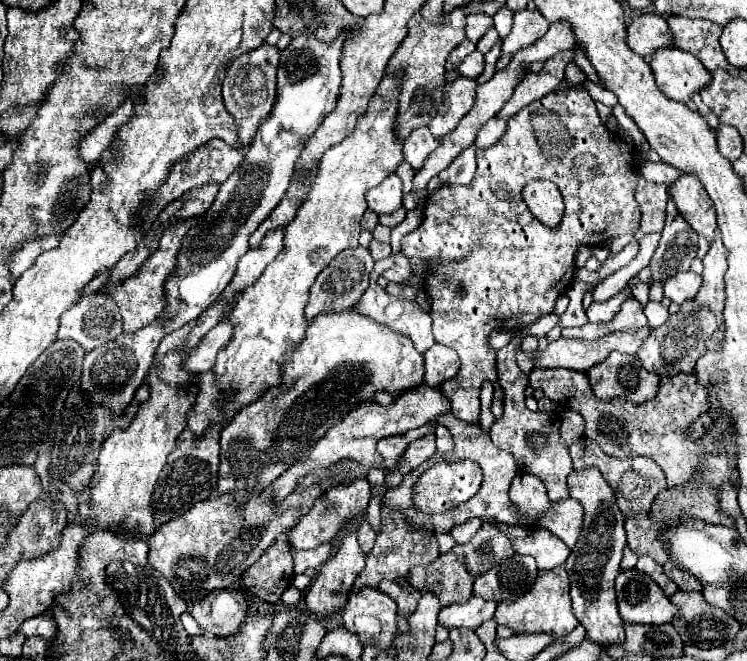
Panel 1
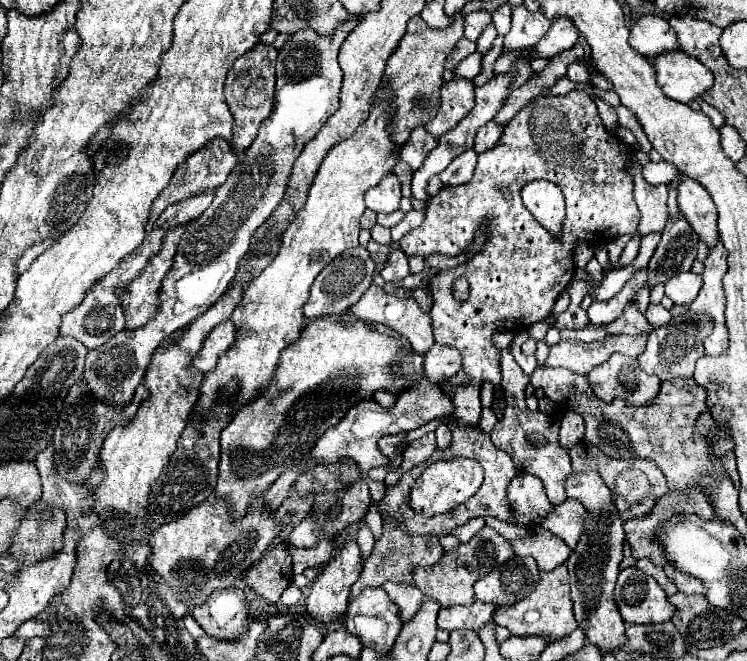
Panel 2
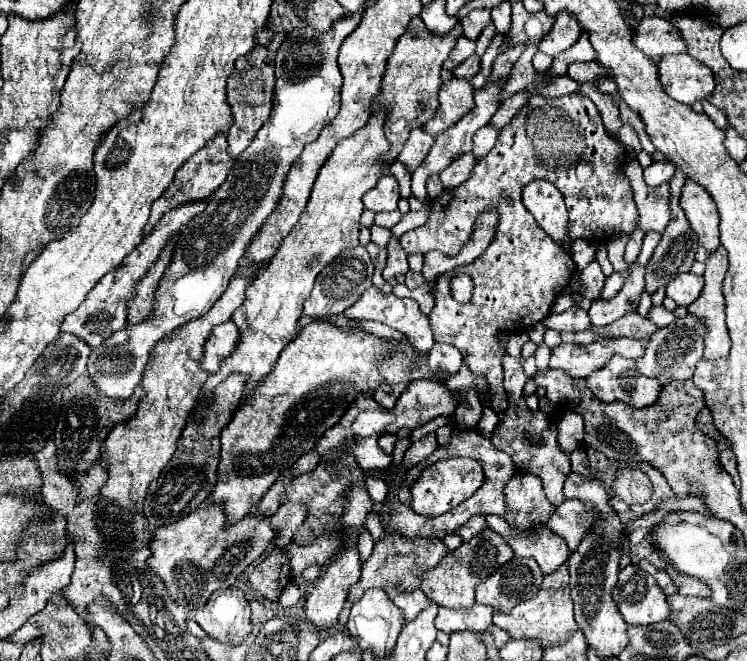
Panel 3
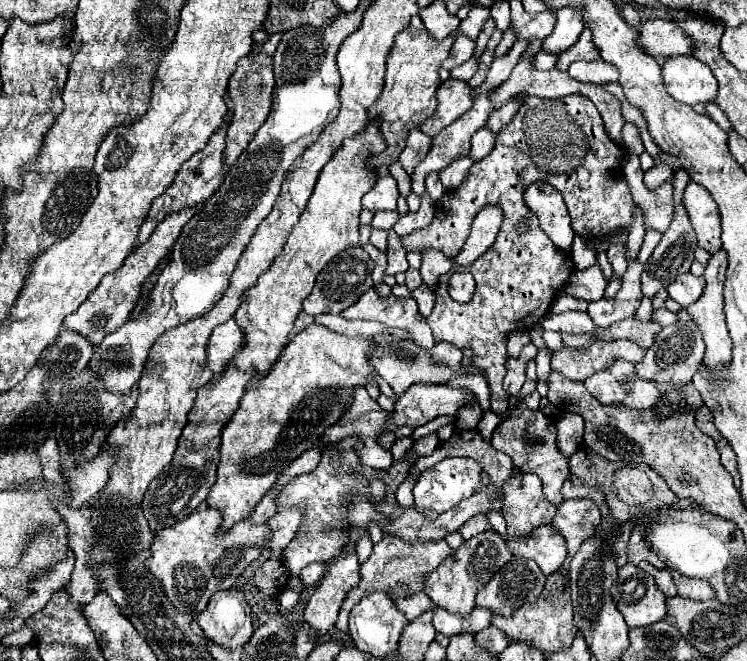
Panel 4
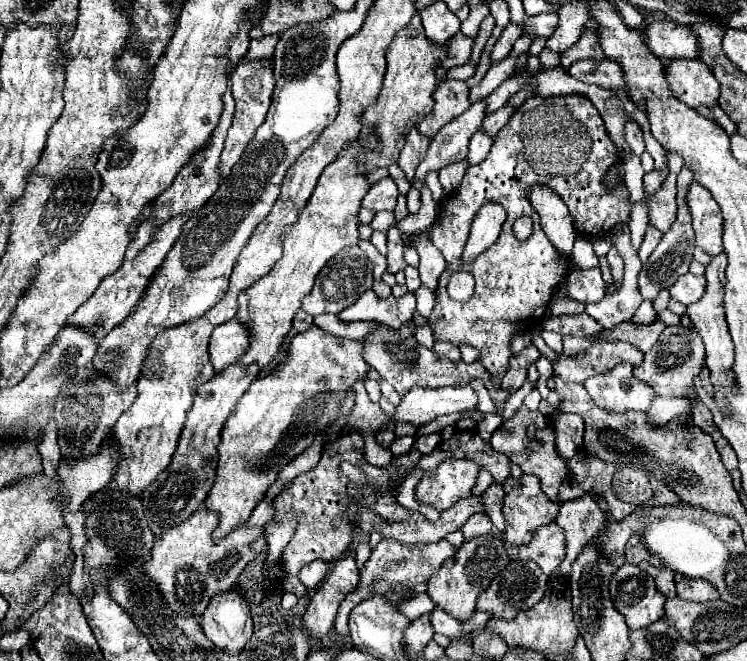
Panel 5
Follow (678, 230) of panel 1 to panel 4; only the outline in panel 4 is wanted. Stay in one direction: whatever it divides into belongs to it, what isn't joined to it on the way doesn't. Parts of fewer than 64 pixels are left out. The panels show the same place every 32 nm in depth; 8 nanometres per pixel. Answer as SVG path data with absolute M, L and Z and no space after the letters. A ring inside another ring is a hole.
M678 170L674 174L674 218L672 218L672 224L668 226L668 230L662 234L662 240L660 244L656 246L656 250L652 252L646 268L644 268L644 274L642 274L642 294L652 298L660 288L666 288L678 274L684 274L690 270L692 262L694 262L694 250L696 250L696 234L690 226L690 220L684 212L684 206L682 206L682 194L684 194L684 188L688 184L688 174L684 170Z

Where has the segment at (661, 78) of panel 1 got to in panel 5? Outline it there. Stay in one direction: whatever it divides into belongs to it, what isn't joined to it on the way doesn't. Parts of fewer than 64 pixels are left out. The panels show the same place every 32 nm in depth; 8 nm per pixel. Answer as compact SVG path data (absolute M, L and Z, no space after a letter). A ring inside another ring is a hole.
M674 58L666 64L666 82L670 92L690 108L700 104L714 106L720 94L720 84L714 78L712 70L700 62L690 58Z

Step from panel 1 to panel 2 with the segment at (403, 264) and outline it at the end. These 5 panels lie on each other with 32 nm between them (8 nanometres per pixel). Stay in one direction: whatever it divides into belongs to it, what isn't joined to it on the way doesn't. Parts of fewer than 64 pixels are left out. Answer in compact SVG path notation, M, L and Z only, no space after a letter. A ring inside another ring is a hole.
M392 250L390 252L390 266L386 266L382 270L382 278L386 282L402 282L408 274L410 274L408 256L404 256L404 252L400 252L400 250Z

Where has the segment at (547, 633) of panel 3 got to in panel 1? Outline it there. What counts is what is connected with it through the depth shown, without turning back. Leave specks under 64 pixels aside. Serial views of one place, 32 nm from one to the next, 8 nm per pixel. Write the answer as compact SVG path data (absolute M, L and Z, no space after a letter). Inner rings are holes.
M556 566L552 570L542 570L538 572L536 582L530 586L530 590L514 600L500 602L496 608L496 622L512 628L518 634L528 634L528 632L548 632L554 636L564 636L572 632L578 624L576 616L572 614L572 604L570 604L570 582L564 566Z

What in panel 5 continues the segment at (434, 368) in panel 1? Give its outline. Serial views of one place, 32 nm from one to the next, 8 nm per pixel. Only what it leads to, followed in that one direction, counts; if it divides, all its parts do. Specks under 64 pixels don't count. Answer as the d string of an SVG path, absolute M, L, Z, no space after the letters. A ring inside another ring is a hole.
M436 342L434 348L432 348L432 352L434 352L436 356L448 358L452 364L456 364L456 362L460 360L460 350L458 350L458 346L448 344L448 342Z

